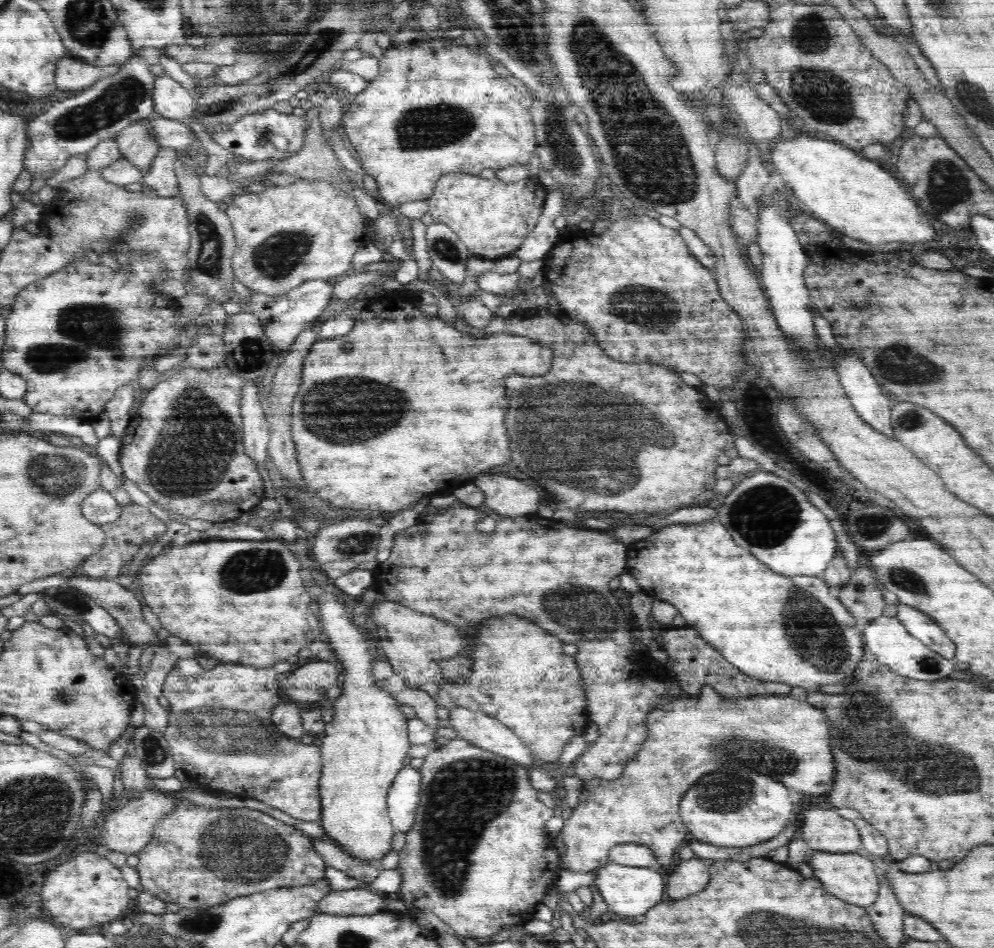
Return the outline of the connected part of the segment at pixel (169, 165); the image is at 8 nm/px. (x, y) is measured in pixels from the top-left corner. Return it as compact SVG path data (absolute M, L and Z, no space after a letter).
M160 149L150 168L143 174L148 187L154 189L160 197L180 196L176 162L180 156L174 149Z

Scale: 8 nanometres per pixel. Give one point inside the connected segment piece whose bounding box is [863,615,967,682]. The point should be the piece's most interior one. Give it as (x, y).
(886, 638)

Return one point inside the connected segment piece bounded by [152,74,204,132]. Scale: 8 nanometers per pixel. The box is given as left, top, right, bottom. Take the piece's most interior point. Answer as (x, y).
(171, 100)

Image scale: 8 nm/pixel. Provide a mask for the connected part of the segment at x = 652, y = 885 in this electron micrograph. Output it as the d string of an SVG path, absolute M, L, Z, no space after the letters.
M616 863L604 864L596 871L597 878L592 888L599 890L603 896L608 910L616 916L631 919L634 916L646 914L662 898L666 897L665 890L667 882L657 870L642 868L642 866L622 866Z

